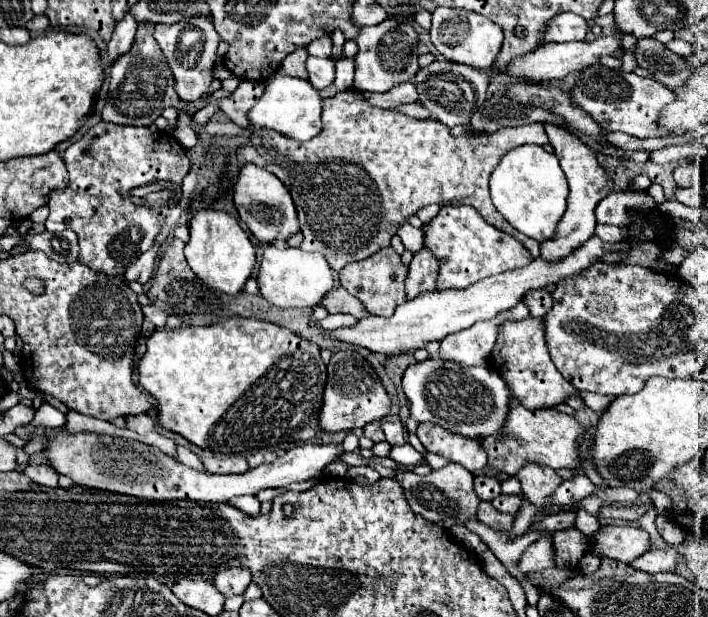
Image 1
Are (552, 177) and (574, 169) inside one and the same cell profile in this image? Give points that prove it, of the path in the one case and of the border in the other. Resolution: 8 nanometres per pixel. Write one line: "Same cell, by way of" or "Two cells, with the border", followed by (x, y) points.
Two cells, with the border (540, 243), (550, 240), (555, 235), (556, 227), (567, 211), (567, 200), (570, 192), (567, 177), (561, 168), (559, 159), (554, 153)

